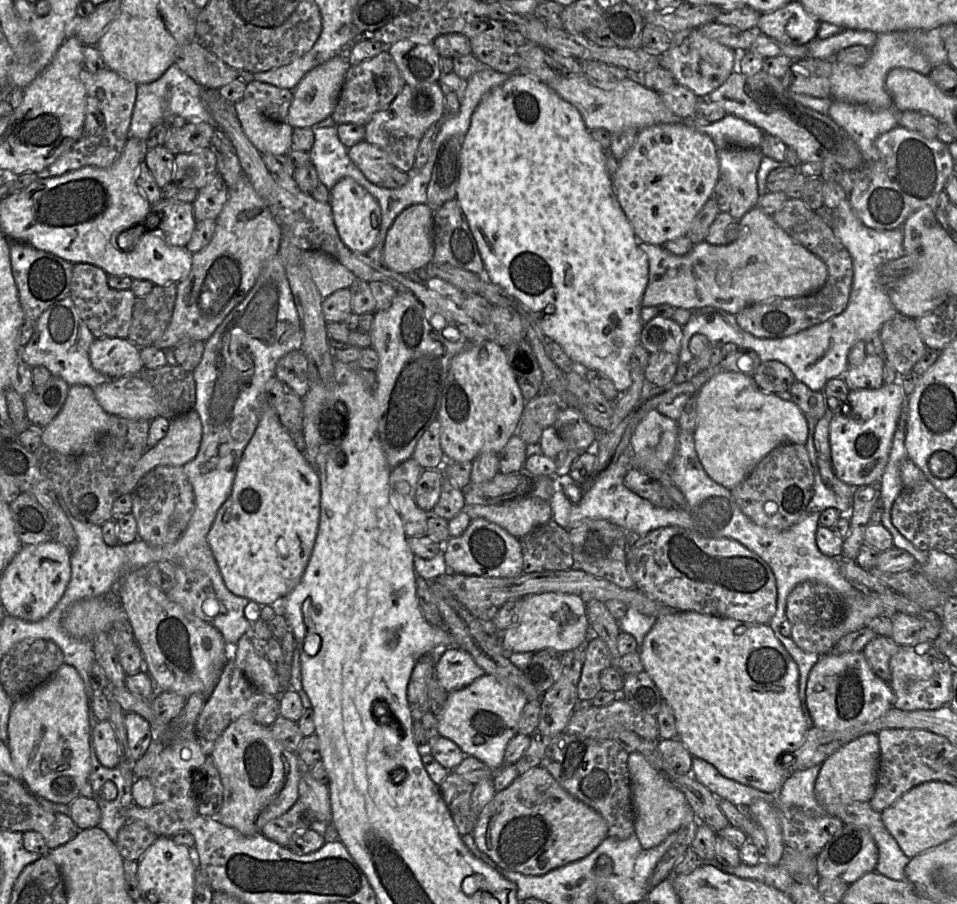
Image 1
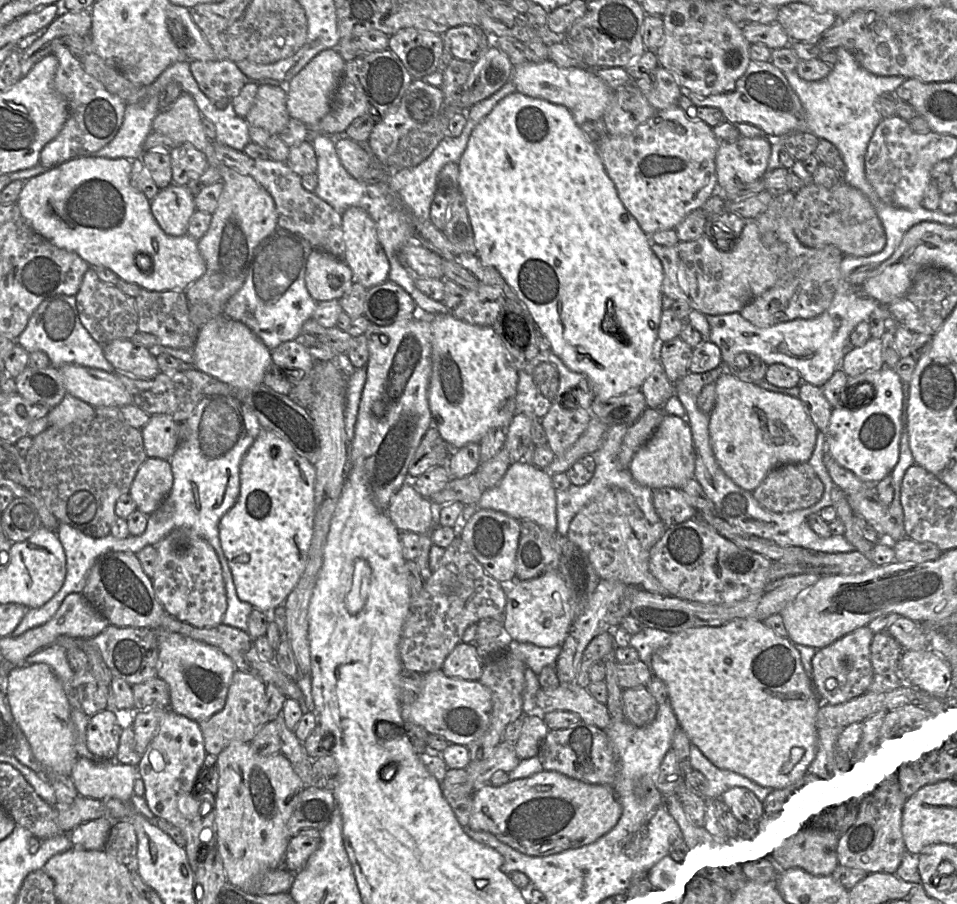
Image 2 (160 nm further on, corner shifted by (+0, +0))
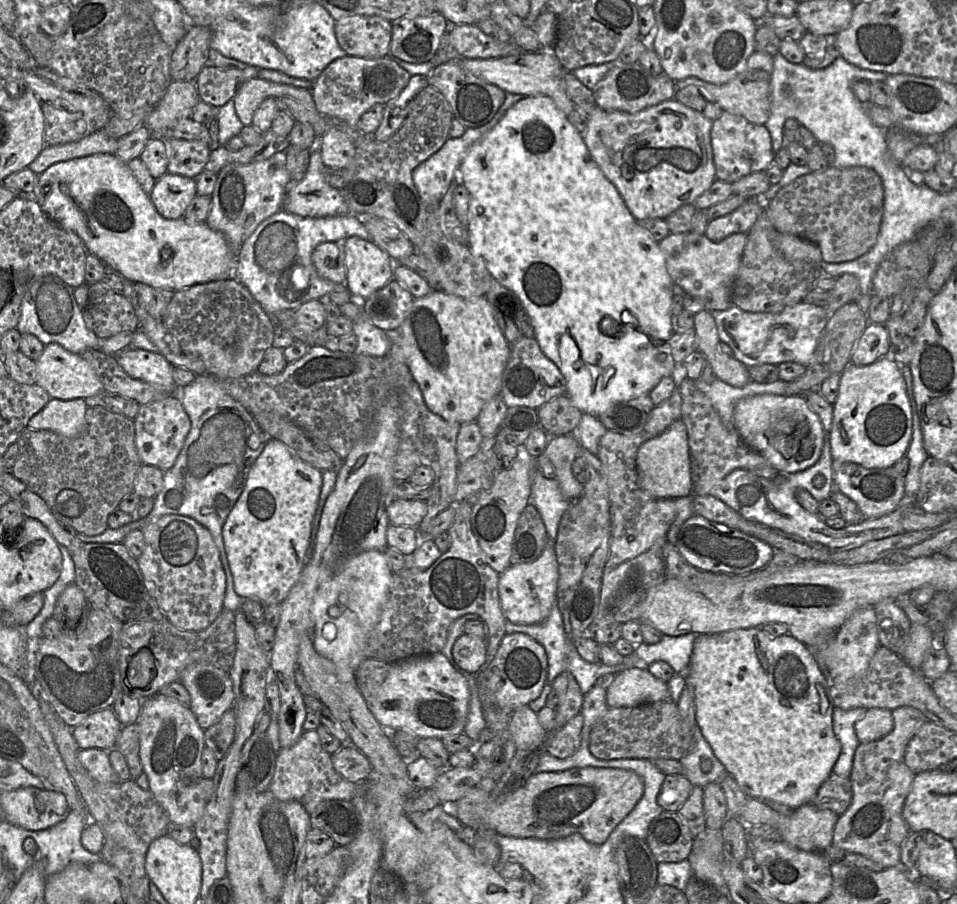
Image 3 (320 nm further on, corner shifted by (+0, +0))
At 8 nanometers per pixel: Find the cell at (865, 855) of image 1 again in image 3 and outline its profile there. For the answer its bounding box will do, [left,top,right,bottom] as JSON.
[833,706,927,868]

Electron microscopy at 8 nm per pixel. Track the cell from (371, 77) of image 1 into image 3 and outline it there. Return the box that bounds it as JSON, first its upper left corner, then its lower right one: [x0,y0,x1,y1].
[311,56,411,128]

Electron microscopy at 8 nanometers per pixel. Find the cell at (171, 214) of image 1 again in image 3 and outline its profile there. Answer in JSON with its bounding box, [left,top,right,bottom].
[150,172,196,219]

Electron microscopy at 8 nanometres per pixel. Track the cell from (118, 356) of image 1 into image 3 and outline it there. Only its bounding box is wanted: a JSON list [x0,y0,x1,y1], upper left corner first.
[116,347,182,391]

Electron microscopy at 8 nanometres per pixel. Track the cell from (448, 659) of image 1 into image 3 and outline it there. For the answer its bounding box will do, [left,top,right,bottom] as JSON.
[452,633,486,674]

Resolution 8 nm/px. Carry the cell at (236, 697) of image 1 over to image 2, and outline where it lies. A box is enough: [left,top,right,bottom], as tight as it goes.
[199,670,269,756]

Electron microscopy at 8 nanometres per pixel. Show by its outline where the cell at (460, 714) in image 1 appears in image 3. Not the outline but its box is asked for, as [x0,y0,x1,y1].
[366,652,470,740]

